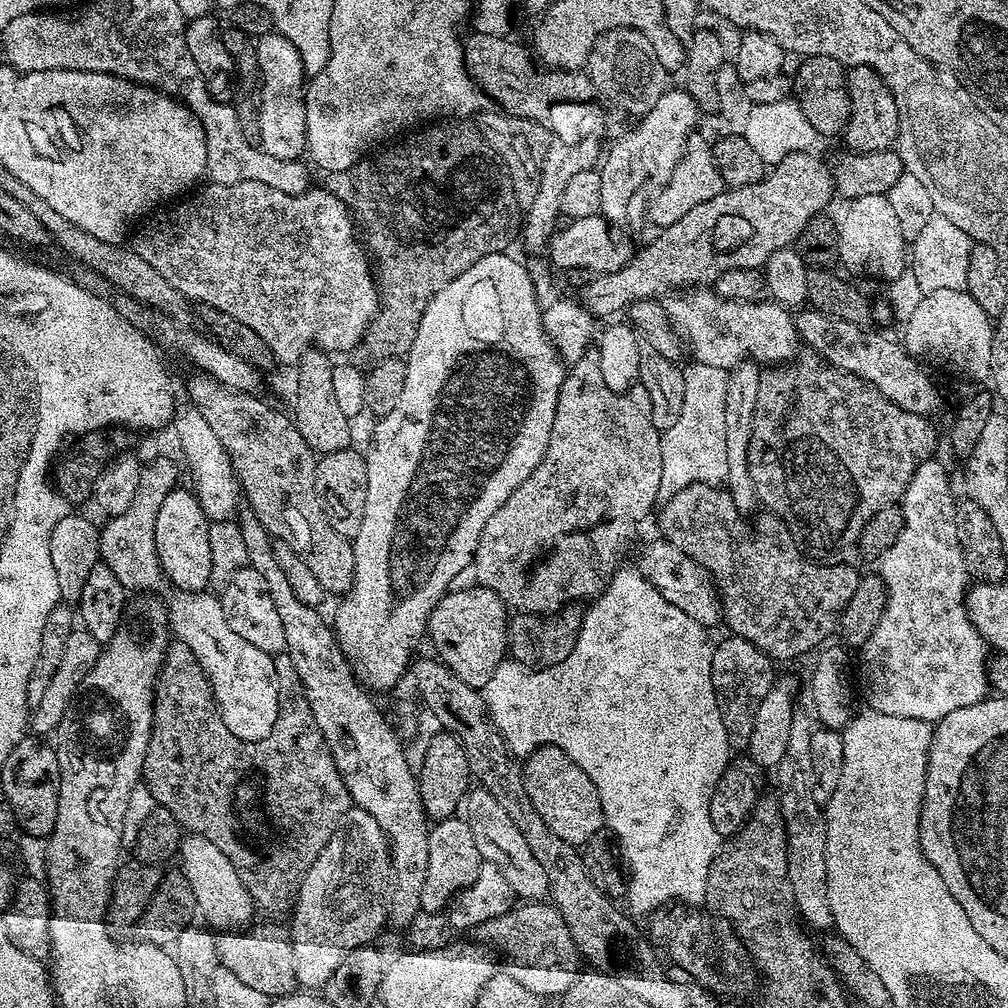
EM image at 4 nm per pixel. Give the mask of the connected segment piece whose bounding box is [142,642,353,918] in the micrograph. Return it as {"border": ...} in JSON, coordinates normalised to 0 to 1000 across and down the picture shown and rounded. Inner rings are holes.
{"border":[[[171,637],[163,647],[163,655],[159,658],[159,665],[155,668],[155,681],[151,688],[151,727],[149,736],[145,744],[143,753],[143,764],[141,767],[141,778],[149,784],[149,788],[155,793],[156,799],[173,808],[173,812],[179,817],[180,822],[188,826],[203,829],[228,851],[232,863],[236,863],[236,871],[244,879],[248,887],[251,898],[262,905],[271,905],[271,910],[278,911],[278,908],[289,906],[294,900],[294,892],[300,879],[300,871],[304,871],[304,863],[312,859],[312,851],[319,847],[319,839],[327,835],[327,827],[337,818],[337,813],[341,811],[345,803],[350,801],[347,792],[347,784],[343,784],[343,776],[339,776],[339,768],[335,766],[335,760],[331,758],[331,752],[323,740],[323,732],[319,732],[319,724],[315,724],[315,716],[312,716],[312,708],[308,704],[308,696],[304,692],[304,685],[300,681],[300,673],[296,673],[289,662],[282,661],[276,667],[276,682],[278,684],[278,703],[276,712],[272,716],[272,724],[264,732],[259,734],[237,734],[224,724],[224,716],[220,716],[218,703],[214,701],[214,693],[210,691],[210,682],[206,676],[205,669],[200,665],[200,661],[192,653],[188,641],[178,637]]]}

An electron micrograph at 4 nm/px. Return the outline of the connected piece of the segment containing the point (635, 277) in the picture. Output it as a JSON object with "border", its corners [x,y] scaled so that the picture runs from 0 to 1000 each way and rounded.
{"border":[[[805,150],[782,153],[753,181],[744,185],[720,187],[703,199],[692,201],[673,220],[656,227],[645,242],[632,253],[630,251],[611,270],[588,273],[585,281],[574,287],[574,301],[588,314],[607,313],[610,310],[618,311],[634,298],[650,298],[662,295],[672,288],[705,283],[715,273],[728,267],[755,267],[764,253],[785,245],[804,216],[814,213],[825,194],[827,195],[828,183],[824,166],[807,153]]]}

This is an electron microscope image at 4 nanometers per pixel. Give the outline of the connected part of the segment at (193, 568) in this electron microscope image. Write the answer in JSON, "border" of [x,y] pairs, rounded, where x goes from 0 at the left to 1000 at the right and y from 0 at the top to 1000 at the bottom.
{"border":[[[176,482],[165,490],[161,502],[157,502],[157,514],[153,518],[153,542],[157,550],[163,574],[172,584],[180,587],[200,587],[207,582],[210,573],[208,558],[207,514],[194,497],[193,487],[187,488]]]}

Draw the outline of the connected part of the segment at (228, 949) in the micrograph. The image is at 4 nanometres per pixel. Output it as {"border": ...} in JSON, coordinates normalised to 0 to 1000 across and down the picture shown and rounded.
{"border":[[[278,915],[270,916],[274,917],[251,916],[245,923],[223,924],[218,945],[218,955],[221,960],[228,962],[230,966],[236,966],[239,974],[244,974],[244,978],[256,982],[256,986],[264,990],[286,988],[296,980],[292,964],[292,938],[289,924],[283,918],[281,921]]]}

